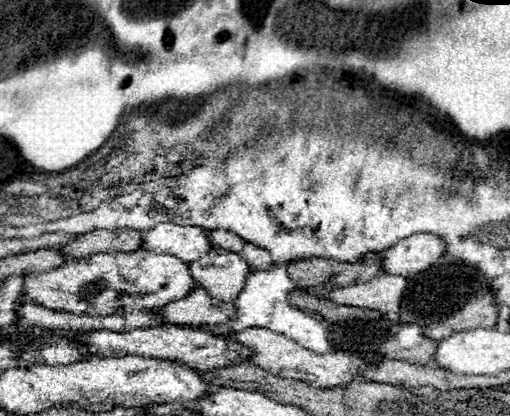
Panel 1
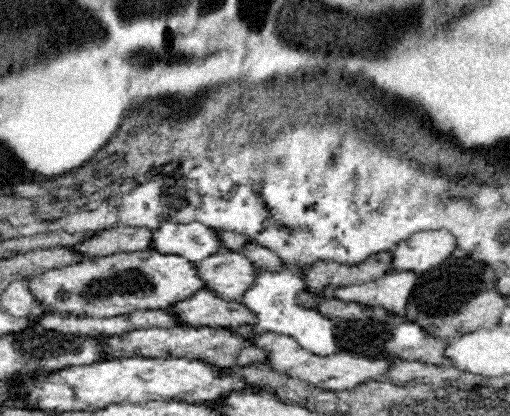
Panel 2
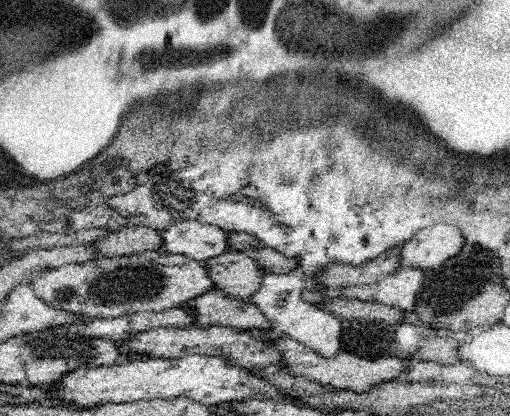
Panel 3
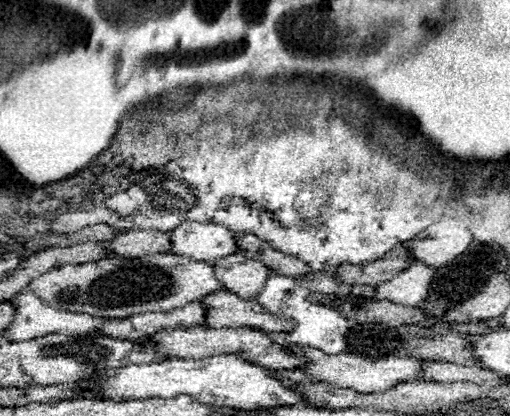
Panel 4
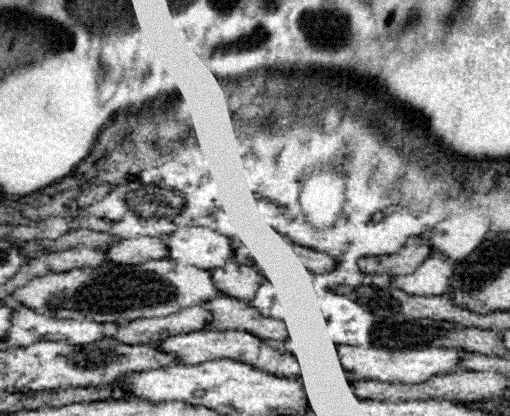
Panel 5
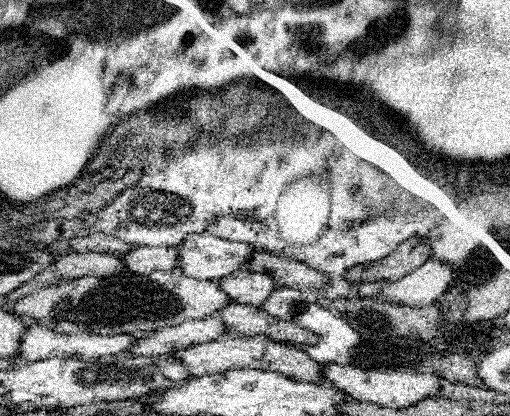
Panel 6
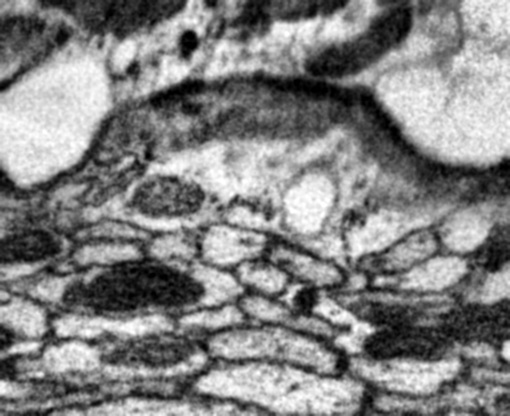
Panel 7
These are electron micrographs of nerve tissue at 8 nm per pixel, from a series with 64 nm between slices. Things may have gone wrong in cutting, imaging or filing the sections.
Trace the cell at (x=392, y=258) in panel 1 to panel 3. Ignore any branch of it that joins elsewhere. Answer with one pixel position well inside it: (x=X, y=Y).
(x=429, y=248)

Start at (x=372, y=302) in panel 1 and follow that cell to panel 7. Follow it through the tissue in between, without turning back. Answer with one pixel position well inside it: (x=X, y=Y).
(x=436, y=275)

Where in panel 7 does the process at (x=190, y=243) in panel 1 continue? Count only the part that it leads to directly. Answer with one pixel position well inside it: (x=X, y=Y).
(x=222, y=246)

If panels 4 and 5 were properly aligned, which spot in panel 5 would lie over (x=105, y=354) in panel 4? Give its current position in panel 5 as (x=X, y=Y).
(x=94, y=359)

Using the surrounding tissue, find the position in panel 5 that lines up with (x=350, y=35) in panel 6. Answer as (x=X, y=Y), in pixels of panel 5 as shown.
(x=368, y=29)

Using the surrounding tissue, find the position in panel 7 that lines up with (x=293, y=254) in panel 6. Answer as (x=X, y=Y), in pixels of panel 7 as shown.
(x=299, y=246)

